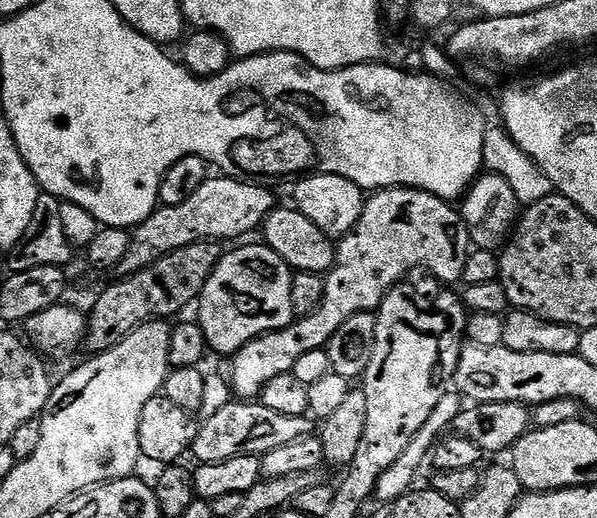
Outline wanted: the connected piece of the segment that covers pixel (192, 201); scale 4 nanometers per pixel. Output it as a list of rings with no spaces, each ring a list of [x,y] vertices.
[[[238,177],[218,178],[222,179],[206,179],[204,185],[200,185],[200,189],[196,189],[188,201],[184,201],[184,205],[159,206],[141,225],[133,228],[130,248],[128,253],[124,253],[124,261],[120,261],[117,274],[125,277],[140,273],[140,269],[188,245],[238,239],[253,231],[255,234],[276,206],[273,193],[266,187],[257,187],[254,181],[243,181]]]

